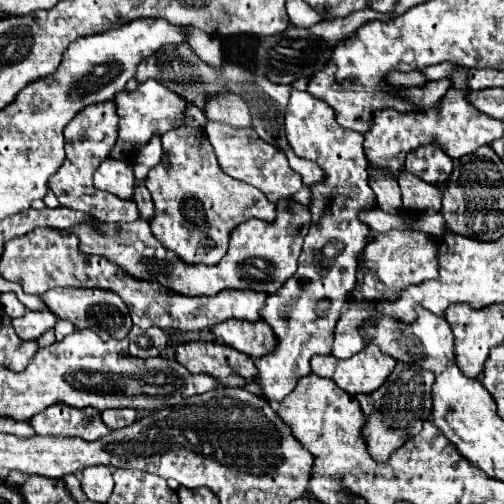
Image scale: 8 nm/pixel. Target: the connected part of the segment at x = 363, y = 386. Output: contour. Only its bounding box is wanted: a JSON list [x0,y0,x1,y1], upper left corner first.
[311,345,397,395]

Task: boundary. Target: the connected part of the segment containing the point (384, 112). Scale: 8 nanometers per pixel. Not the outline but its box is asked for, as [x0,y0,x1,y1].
[363,67,503,177]

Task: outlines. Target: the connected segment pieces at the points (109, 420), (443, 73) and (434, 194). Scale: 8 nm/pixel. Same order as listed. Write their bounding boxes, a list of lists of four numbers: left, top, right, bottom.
[[101,409,137,429],[423,63,455,81],[399,173,443,215]]

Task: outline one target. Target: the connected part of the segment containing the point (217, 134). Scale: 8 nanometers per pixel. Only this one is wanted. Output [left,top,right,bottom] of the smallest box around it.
[205,123,303,203]

